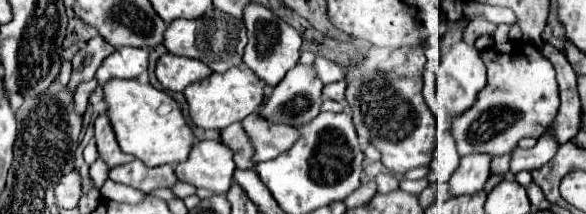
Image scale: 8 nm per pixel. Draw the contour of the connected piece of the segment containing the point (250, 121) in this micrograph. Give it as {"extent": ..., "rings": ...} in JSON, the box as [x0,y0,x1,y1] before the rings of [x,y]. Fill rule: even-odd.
{"extent":[241,114,299,162],"rings":[[[249,114],[241,122],[241,126],[253,146],[253,156],[251,156],[253,162],[263,162],[271,160],[273,156],[279,156],[281,152],[285,152],[285,148],[293,146],[293,140],[297,140],[299,136],[295,128],[261,120],[259,114]]]}

